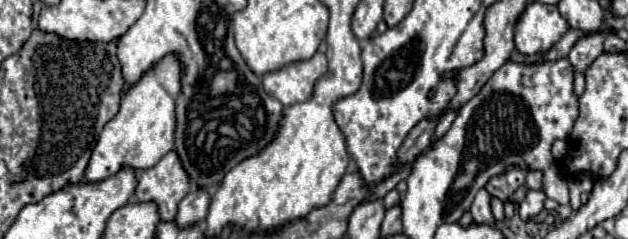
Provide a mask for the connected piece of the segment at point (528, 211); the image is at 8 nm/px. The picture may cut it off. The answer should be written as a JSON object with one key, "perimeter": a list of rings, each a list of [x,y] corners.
{"perimeter":[[[528,189],[524,201],[518,205],[518,213],[524,221],[528,219],[534,219],[542,209],[544,209],[544,201],[546,201],[546,195],[542,191],[532,191]]]}

